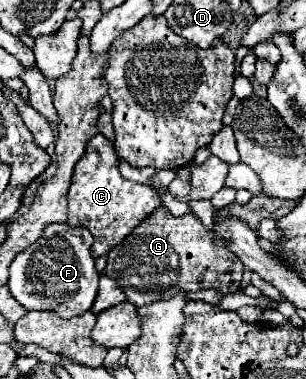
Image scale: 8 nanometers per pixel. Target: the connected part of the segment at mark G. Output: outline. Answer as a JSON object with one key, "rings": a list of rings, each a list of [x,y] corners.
{"rings":[[[165,205],[107,253],[105,267],[105,275],[113,277],[137,307],[169,299],[179,291],[217,289],[223,295],[235,293],[241,287],[241,273],[241,261],[237,261],[229,249],[215,245],[213,233],[197,217],[191,213],[173,217]]]}

